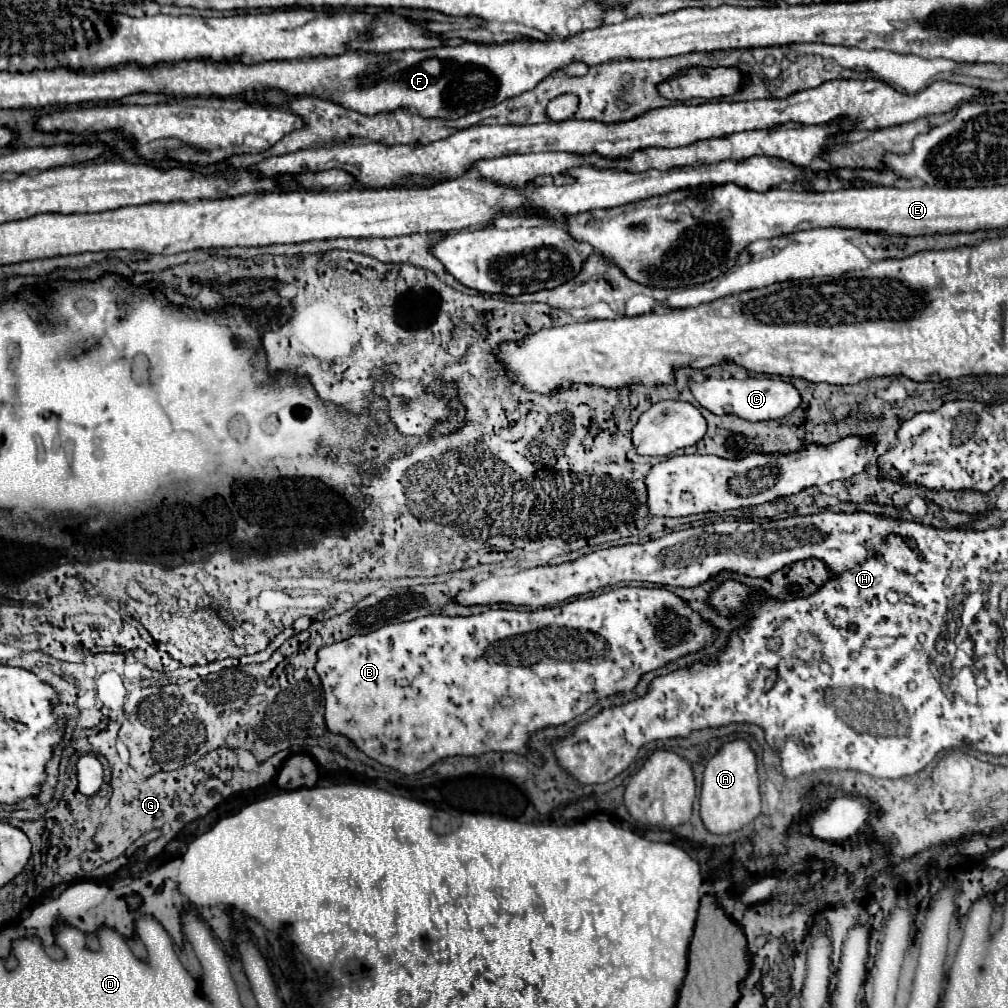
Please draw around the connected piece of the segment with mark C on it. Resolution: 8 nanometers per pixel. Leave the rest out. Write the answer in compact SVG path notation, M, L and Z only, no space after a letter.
M709 377L703 383L691 383L691 393L707 411L715 415L737 415L745 421L769 421L783 419L791 411L795 411L801 403L799 391L781 379L755 379L749 377L745 381L737 379L717 379Z

